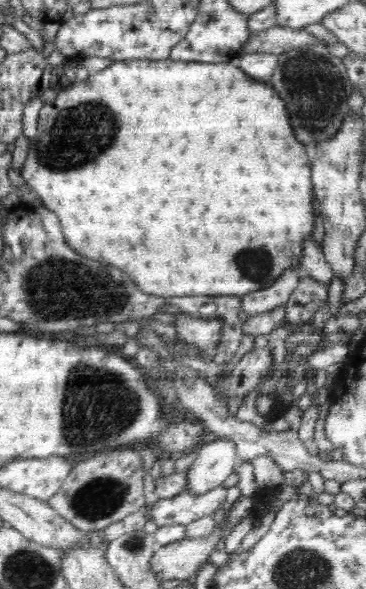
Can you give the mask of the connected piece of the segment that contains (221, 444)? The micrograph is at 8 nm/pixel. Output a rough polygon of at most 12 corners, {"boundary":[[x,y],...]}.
{"boundary":[[218,437],[186,470],[184,492],[199,497],[235,472],[235,443]]}

